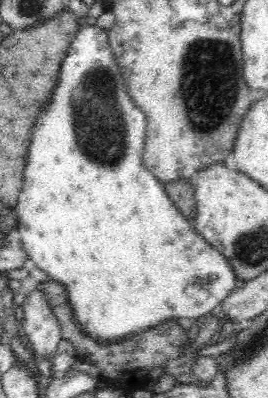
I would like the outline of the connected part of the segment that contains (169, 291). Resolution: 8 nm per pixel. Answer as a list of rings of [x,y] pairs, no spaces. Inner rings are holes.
[[[97,25],[79,27],[79,32],[72,40],[68,53],[60,64],[58,82],[48,98],[49,102],[39,112],[30,130],[30,140],[27,142],[27,162],[23,170],[23,202],[16,208],[16,230],[20,233],[22,249],[40,270],[44,270],[51,280],[65,286],[69,303],[73,308],[73,317],[79,327],[94,340],[101,342],[116,342],[128,338],[148,328],[158,326],[166,320],[182,321],[185,319],[201,320],[208,312],[214,310],[233,290],[242,284],[234,274],[230,263],[218,250],[210,247],[194,229],[194,223],[189,221],[170,200],[164,184],[145,167],[143,154],[145,147],[146,116],[138,109],[127,95],[121,68],[114,60],[108,41],[108,31]]]

